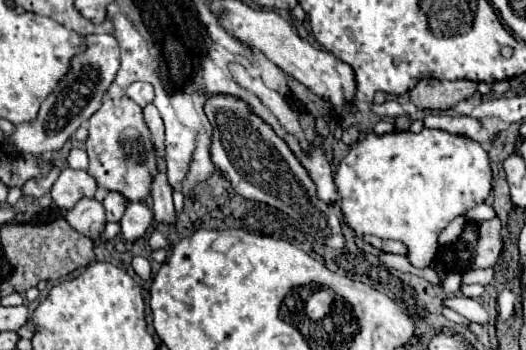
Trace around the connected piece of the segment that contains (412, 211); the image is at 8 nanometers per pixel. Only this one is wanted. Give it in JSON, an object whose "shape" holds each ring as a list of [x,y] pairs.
{"shape":[[[423,129],[421,133],[411,133],[411,131],[393,131],[393,133],[387,133],[387,135],[373,135],[369,133],[365,139],[357,141],[355,145],[351,145],[349,153],[343,157],[343,161],[339,163],[337,167],[337,173],[335,173],[335,185],[337,185],[337,191],[341,195],[341,213],[343,213],[343,219],[345,223],[357,233],[357,235],[375,235],[375,237],[381,237],[381,239],[399,239],[403,241],[407,247],[409,247],[409,257],[411,257],[411,265],[413,267],[429,267],[431,261],[435,259],[437,251],[439,251],[439,233],[459,215],[465,215],[471,207],[483,203],[491,191],[491,167],[489,167],[489,157],[487,157],[487,151],[473,139],[469,137],[461,137],[461,135],[451,135],[447,131],[439,131],[439,129]]]}

